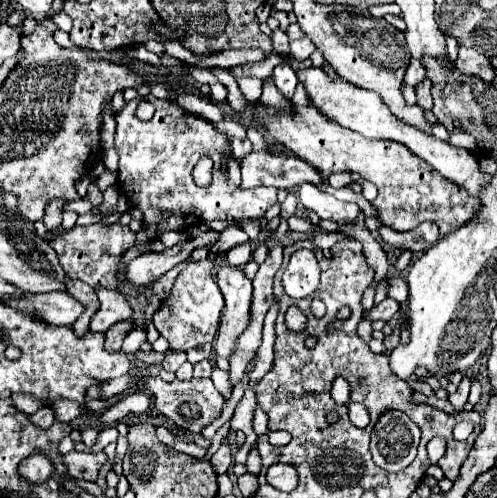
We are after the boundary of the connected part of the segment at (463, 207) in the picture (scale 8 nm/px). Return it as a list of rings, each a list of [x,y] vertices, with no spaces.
[[[257,107],[257,115],[275,141],[283,143],[297,157],[319,169],[323,179],[335,173],[357,171],[375,183],[379,195],[373,201],[373,207],[383,225],[393,231],[409,231],[423,221],[433,221],[439,225],[441,235],[449,235],[479,215],[477,209],[481,209],[481,205],[477,199],[473,199],[465,189],[461,191],[457,185],[451,185],[451,181],[441,177],[433,167],[397,141],[365,139],[351,129],[327,121],[315,107],[297,107],[295,115],[273,107]]]

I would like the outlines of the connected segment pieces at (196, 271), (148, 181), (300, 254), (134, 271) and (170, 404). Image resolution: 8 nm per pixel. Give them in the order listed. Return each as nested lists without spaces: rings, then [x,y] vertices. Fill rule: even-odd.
[[[227,227],[225,231],[221,231],[219,241],[211,247],[209,255],[197,263],[191,263],[187,269],[183,269],[171,289],[171,295],[161,303],[159,311],[153,315],[153,325],[159,331],[161,337],[165,337],[169,341],[169,347],[175,351],[189,351],[193,347],[201,347],[205,343],[211,343],[217,335],[217,327],[219,327],[219,319],[223,313],[223,297],[221,291],[217,289],[217,283],[213,279],[213,267],[215,261],[219,257],[219,253],[247,243],[249,235],[239,229],[239,227]]]
[[[147,95],[147,99],[155,105],[155,115],[149,121],[139,121],[135,117],[135,107],[139,103],[137,99],[131,99],[121,113],[117,113],[117,133],[115,133],[115,149],[119,153],[119,181],[117,187],[125,195],[127,203],[131,207],[139,207],[143,213],[143,229],[137,233],[135,245],[147,245],[157,239],[161,239],[163,233],[169,231],[187,231],[189,227],[197,223],[209,223],[213,219],[239,219],[239,221],[255,221],[263,219],[265,211],[277,203],[277,189],[275,187],[253,187],[253,189],[241,189],[241,171],[233,157],[225,163],[229,169],[229,177],[223,177],[221,171],[221,153],[231,153],[227,135],[221,133],[209,119],[201,115],[187,113],[181,105],[171,103],[167,99],[155,99]],[[209,155],[213,159],[213,181],[207,187],[201,187],[193,181],[193,167],[201,157]]]
[[[299,249],[291,255],[289,267],[283,273],[285,293],[291,297],[309,297],[319,287],[321,269],[311,249]]]
[[[209,231],[207,235],[195,237],[191,241],[185,241],[181,245],[175,245],[175,247],[165,249],[161,253],[145,253],[145,255],[139,255],[131,263],[125,265],[123,279],[127,283],[131,283],[133,287],[147,287],[151,281],[155,281],[161,275],[165,275],[171,267],[175,267],[177,263],[185,261],[195,247],[213,245],[217,241],[217,237],[219,237],[219,233]]]
[[[149,377],[145,381],[145,391],[151,395],[155,407],[159,413],[163,413],[167,419],[171,419],[177,427],[189,429],[191,433],[201,433],[213,419],[219,417],[225,399],[221,393],[217,393],[211,379],[189,379],[189,381],[173,381],[165,383],[161,377]]]

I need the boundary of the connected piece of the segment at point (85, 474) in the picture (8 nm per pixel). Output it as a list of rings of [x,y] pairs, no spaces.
[[[71,451],[63,457],[63,463],[67,465],[67,473],[75,475],[85,481],[95,481],[97,473],[105,461],[105,453],[89,453],[89,451]]]

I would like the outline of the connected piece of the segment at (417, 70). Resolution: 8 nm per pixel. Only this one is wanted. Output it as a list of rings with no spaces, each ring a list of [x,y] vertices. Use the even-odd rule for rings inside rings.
[[[411,59],[409,67],[407,67],[407,71],[405,71],[405,79],[403,79],[403,83],[415,87],[415,85],[421,83],[423,79],[425,79],[425,67],[421,65],[419,59]]]

